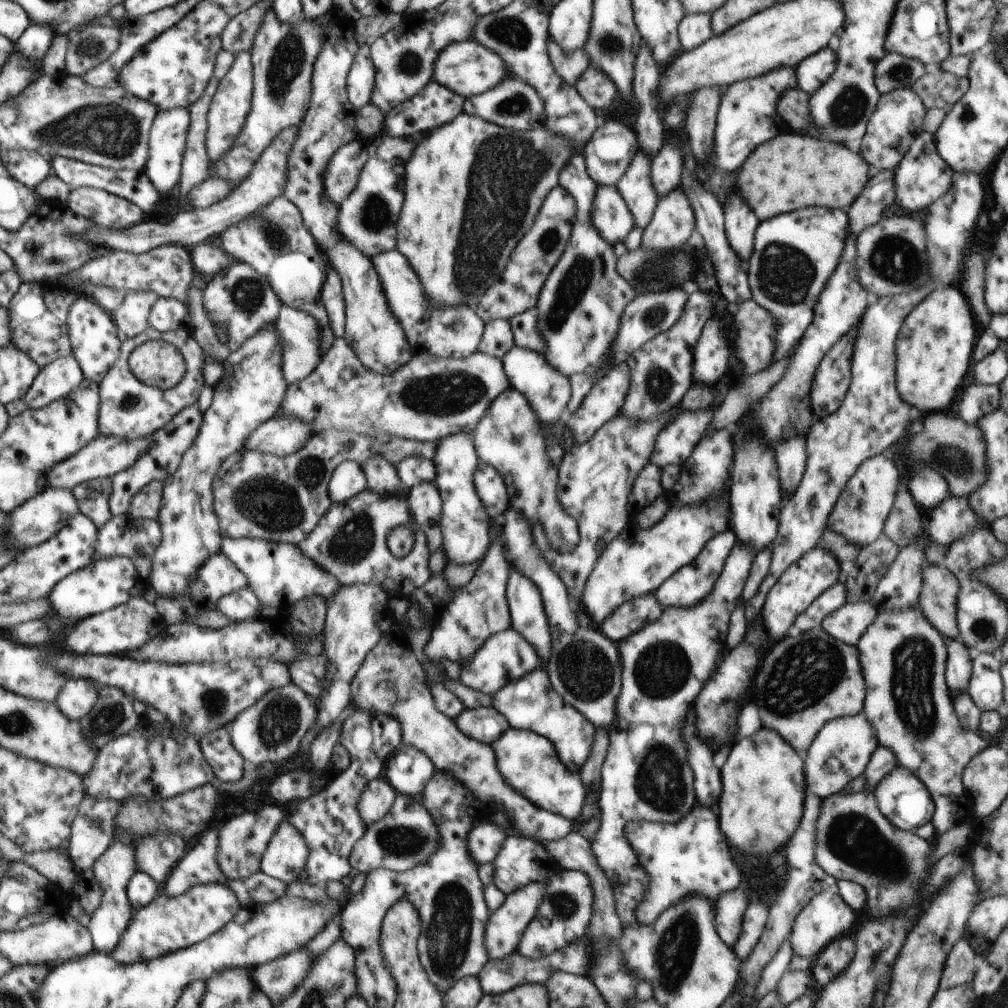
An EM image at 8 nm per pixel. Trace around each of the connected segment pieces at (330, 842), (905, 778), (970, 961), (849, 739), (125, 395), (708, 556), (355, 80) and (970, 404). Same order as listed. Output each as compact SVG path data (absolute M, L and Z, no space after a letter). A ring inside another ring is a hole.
M354 709L343 722L339 743L344 745L344 748L349 752L348 768L340 772L322 792L297 802L296 813L289 818L289 821L303 834L309 848L306 866L299 874L300 881L308 882L308 886L325 886L328 881L346 881L346 878L353 873L349 856L354 844L364 836L368 826L359 813L361 794L369 781L377 779L382 774L388 758L402 746L401 736L400 723L393 716L382 713L369 713Z
M897 765L873 790L880 812L895 826L905 831L916 830L933 820L936 805L926 785L907 768Z
M966 939L958 940L946 957L940 988L944 990L944 988L954 988L972 982L977 960L978 956L974 954L973 948Z
M860 714L840 717L828 721L818 732L812 744L807 748L805 779L810 794L824 798L839 793L850 782L865 772L872 753L879 740L868 722L867 716Z
M149 326L146 331L135 337L126 339L121 344L121 354L116 364L106 373L99 384L99 432L102 435L112 435L123 439L139 439L150 437L153 432L167 426L179 412L187 406L198 402L198 397L205 380L202 365L206 353L202 351L200 344L192 337L190 327L180 328L175 331L161 333ZM162 339L177 346L183 354L186 363L186 372L182 380L169 389L159 389L142 384L132 374L129 367L129 356L132 351L141 344L151 340Z
M732 528L719 532L711 538L700 551L700 554L686 566L676 571L656 592L656 598L662 606L689 607L701 600L707 599L708 593L712 590L716 579L723 571L726 557L737 543L737 536Z
M357 52L347 76L347 95L350 104L357 110L371 102L376 71L372 58Z
M975 382L969 384L964 394L960 393L957 398L959 416L968 424L976 425L983 416L999 408L1000 387Z

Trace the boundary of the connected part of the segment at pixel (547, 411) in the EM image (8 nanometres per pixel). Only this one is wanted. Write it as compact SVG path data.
M514 345L501 359L506 376L511 382L511 388L521 392L531 404L534 412L539 416L543 426L543 435L547 442L547 453L551 463L557 467L561 463L564 454L564 448L552 441L547 434L547 426L557 420L566 420L568 414L566 405L571 397L571 382L563 372L560 372L555 366L552 366L546 357L532 349L518 347Z

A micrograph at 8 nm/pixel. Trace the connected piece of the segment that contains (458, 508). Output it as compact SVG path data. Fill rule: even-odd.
M458 433L439 439L436 456L432 460L437 472L435 483L439 488L443 502L442 550L444 550L445 556L457 565L468 564L478 559L482 562L491 542L489 528L492 520L482 506L473 479L479 461L472 435L466 433Z

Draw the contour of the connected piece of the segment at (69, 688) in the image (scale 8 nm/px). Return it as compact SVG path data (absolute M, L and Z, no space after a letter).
M68 679L55 703L70 720L79 721L95 706L99 687L88 679Z

